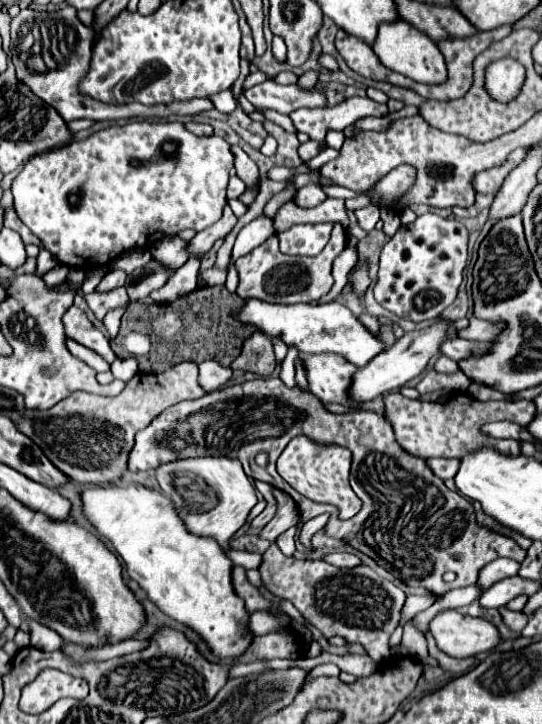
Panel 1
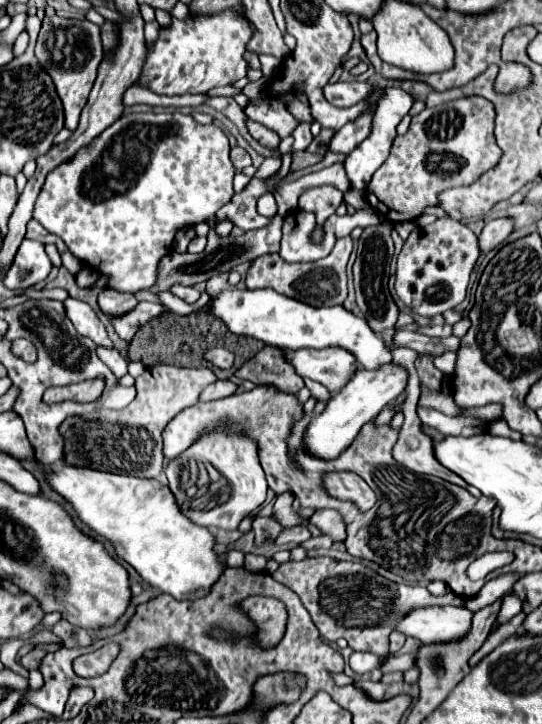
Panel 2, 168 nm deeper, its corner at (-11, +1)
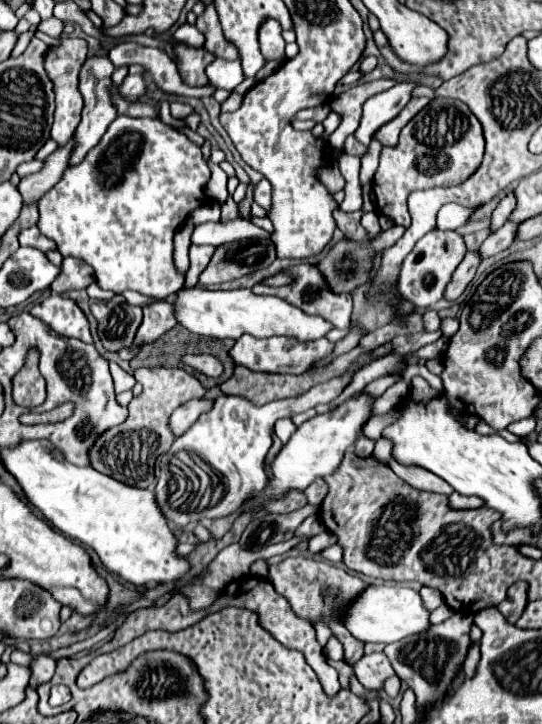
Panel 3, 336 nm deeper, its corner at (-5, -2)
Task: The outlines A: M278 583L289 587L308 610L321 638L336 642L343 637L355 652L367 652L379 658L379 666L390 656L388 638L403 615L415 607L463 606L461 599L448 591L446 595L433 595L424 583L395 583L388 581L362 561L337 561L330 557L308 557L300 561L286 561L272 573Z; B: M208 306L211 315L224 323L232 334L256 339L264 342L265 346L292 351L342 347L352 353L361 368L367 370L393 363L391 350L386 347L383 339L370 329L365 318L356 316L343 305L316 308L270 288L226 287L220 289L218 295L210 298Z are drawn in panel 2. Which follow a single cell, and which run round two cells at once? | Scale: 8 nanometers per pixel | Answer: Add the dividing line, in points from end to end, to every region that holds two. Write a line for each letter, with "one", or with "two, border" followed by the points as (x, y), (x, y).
A: one
B: one

